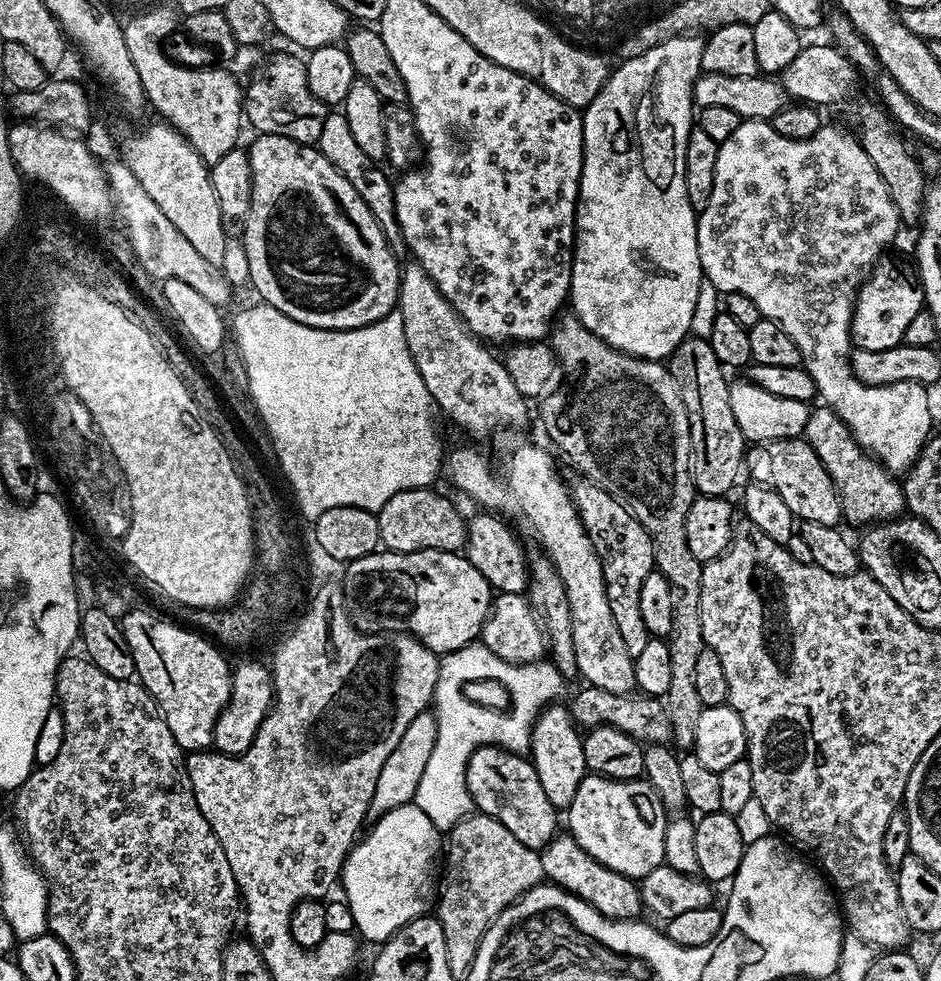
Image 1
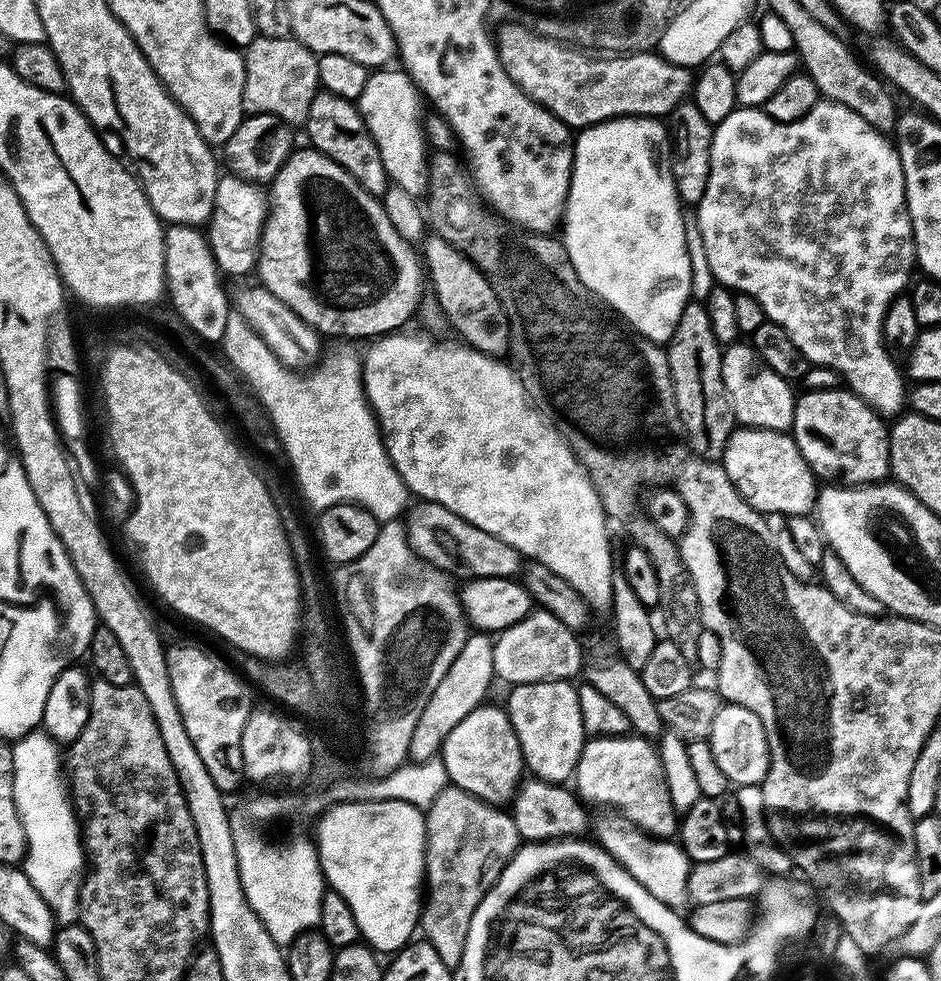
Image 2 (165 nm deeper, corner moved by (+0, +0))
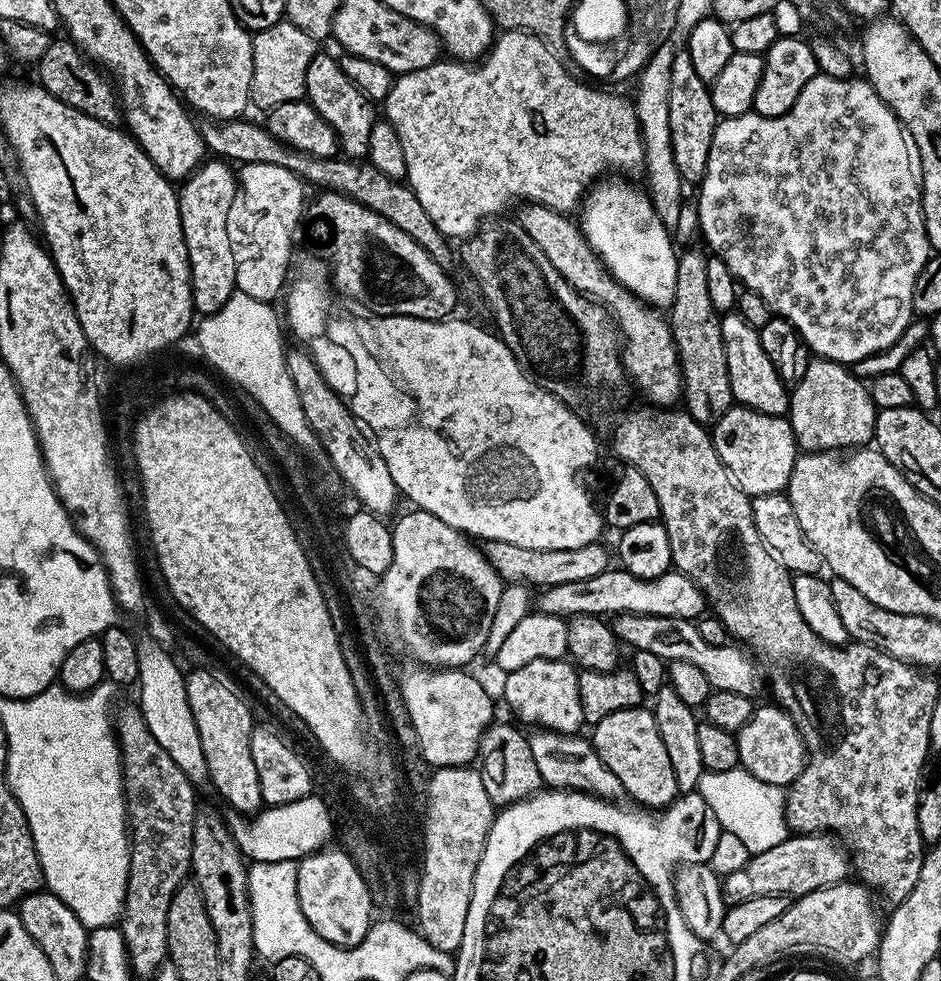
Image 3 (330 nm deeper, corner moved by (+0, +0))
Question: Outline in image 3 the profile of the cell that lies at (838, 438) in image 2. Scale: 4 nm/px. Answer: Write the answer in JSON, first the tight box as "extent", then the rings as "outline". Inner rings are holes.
{"extent":[787,358,877,453],"outline":[[[812,358],[808,361],[806,374],[802,374],[802,382],[798,382],[791,389],[787,415],[791,419],[797,445],[804,452],[835,453],[836,448],[855,450],[861,446],[871,445],[876,434],[877,411],[876,403],[872,401],[869,385],[865,381],[857,378],[837,360]]]}

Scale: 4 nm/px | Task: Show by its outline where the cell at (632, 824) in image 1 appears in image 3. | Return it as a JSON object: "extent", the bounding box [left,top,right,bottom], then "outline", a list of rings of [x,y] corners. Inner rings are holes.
{"extent":[590,706,677,810],"outline":[[[644,706],[618,710],[618,714],[602,718],[591,732],[590,739],[598,758],[610,766],[618,782],[622,782],[625,793],[629,797],[632,795],[637,805],[648,810],[663,810],[677,799],[674,770],[670,767],[670,757],[666,754],[662,737],[658,735],[658,722],[654,722],[651,710]]]}

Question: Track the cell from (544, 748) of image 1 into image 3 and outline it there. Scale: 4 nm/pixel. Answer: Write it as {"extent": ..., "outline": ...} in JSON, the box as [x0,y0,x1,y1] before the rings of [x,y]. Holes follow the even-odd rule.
{"extent":[503,658,584,733],"outline":[[[538,658],[538,662],[529,662],[503,677],[504,700],[516,711],[515,719],[521,725],[536,724],[532,726],[549,732],[579,733],[584,724],[584,715],[577,675],[577,669],[567,659]]]}

